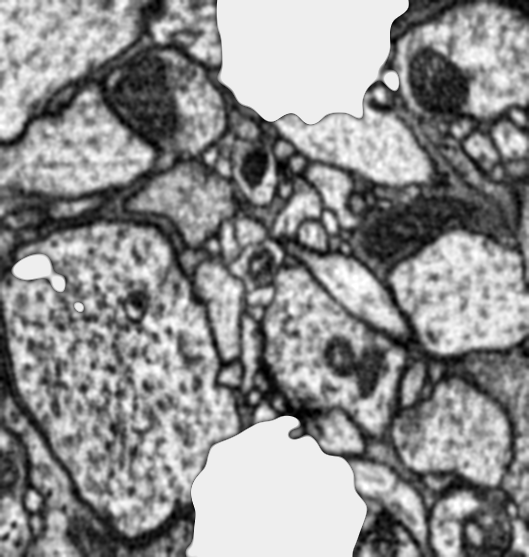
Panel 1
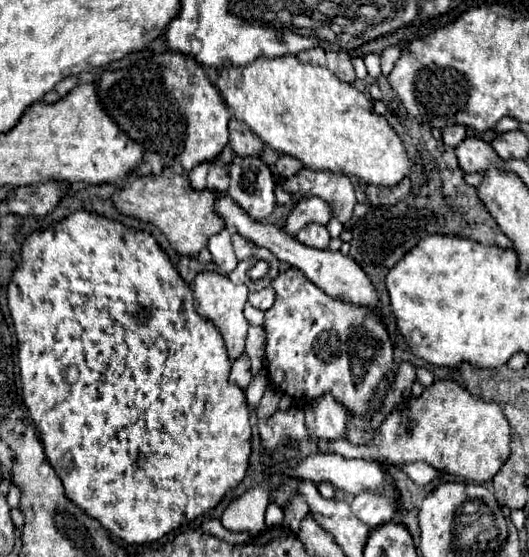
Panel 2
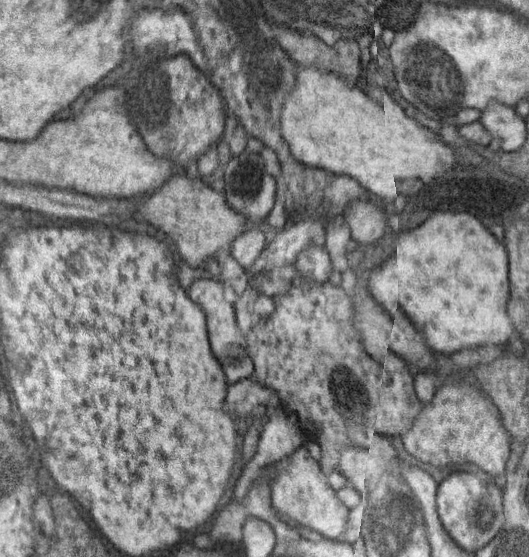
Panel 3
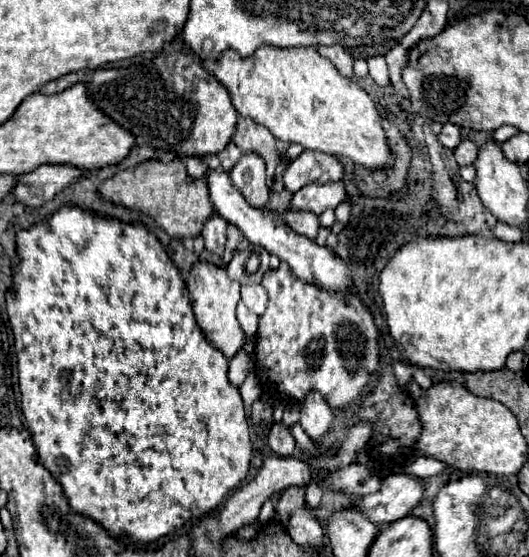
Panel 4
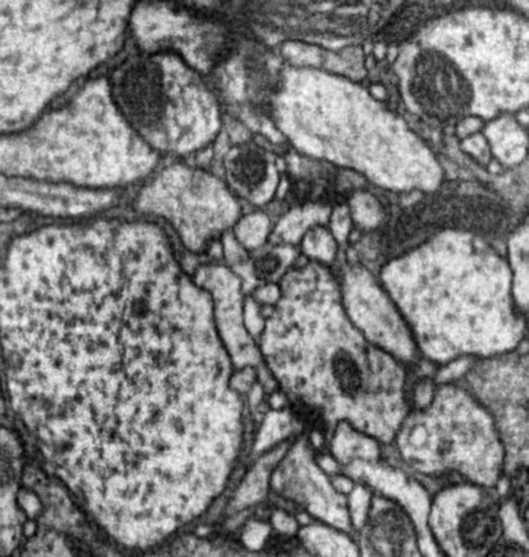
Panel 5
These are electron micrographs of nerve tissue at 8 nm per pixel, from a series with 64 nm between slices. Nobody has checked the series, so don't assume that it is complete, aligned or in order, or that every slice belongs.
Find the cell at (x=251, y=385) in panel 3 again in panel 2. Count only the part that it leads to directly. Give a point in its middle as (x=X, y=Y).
(x=241, y=368)

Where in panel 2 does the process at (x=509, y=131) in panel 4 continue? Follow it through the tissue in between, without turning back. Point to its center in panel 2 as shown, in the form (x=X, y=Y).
(x=507, y=125)

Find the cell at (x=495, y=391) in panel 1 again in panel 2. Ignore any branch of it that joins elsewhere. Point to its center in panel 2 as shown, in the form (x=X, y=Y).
(x=528, y=399)

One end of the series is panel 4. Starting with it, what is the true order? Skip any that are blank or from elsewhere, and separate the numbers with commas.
4, 2, 1, 5, 3

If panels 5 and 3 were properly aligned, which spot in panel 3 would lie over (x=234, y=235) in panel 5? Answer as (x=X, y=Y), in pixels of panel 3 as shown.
(x=229, y=252)

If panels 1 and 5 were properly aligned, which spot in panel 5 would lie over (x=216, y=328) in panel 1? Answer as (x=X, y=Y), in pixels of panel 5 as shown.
(x=222, y=326)

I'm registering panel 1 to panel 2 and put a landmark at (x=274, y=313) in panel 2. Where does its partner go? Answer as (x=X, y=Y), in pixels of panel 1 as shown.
(x=272, y=314)

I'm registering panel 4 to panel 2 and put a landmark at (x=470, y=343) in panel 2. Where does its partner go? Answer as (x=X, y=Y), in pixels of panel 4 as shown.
(x=465, y=346)

